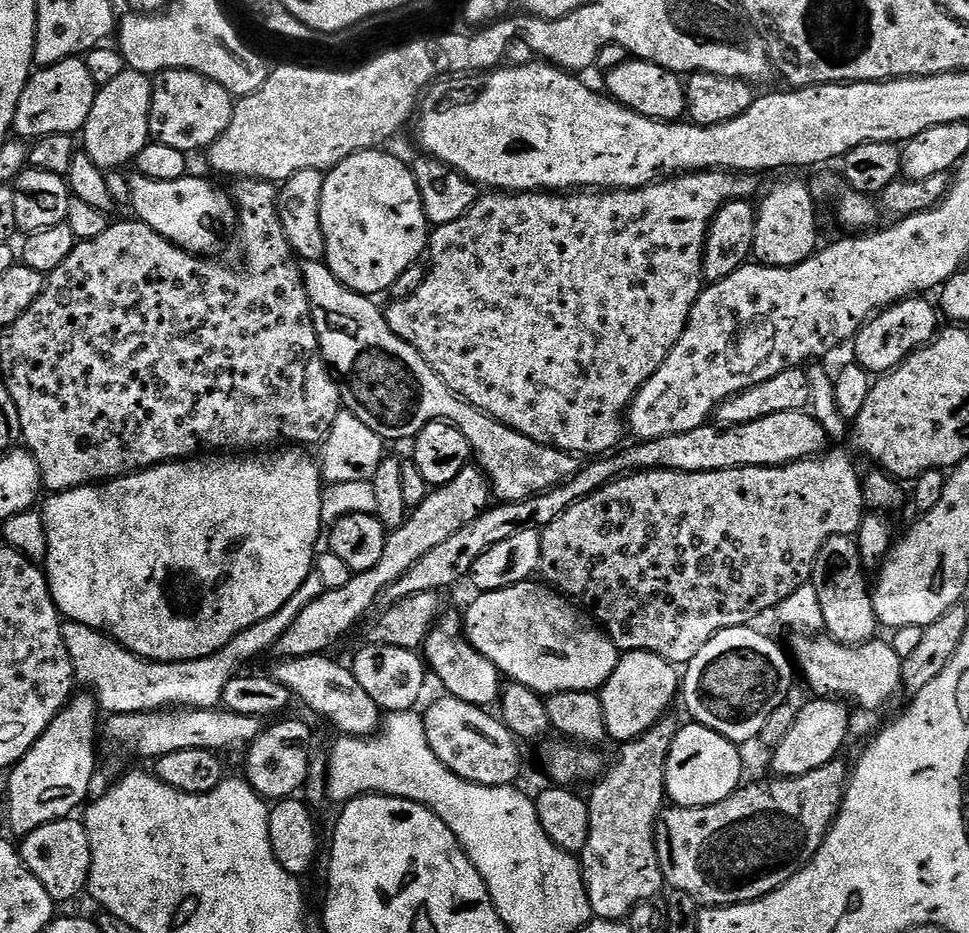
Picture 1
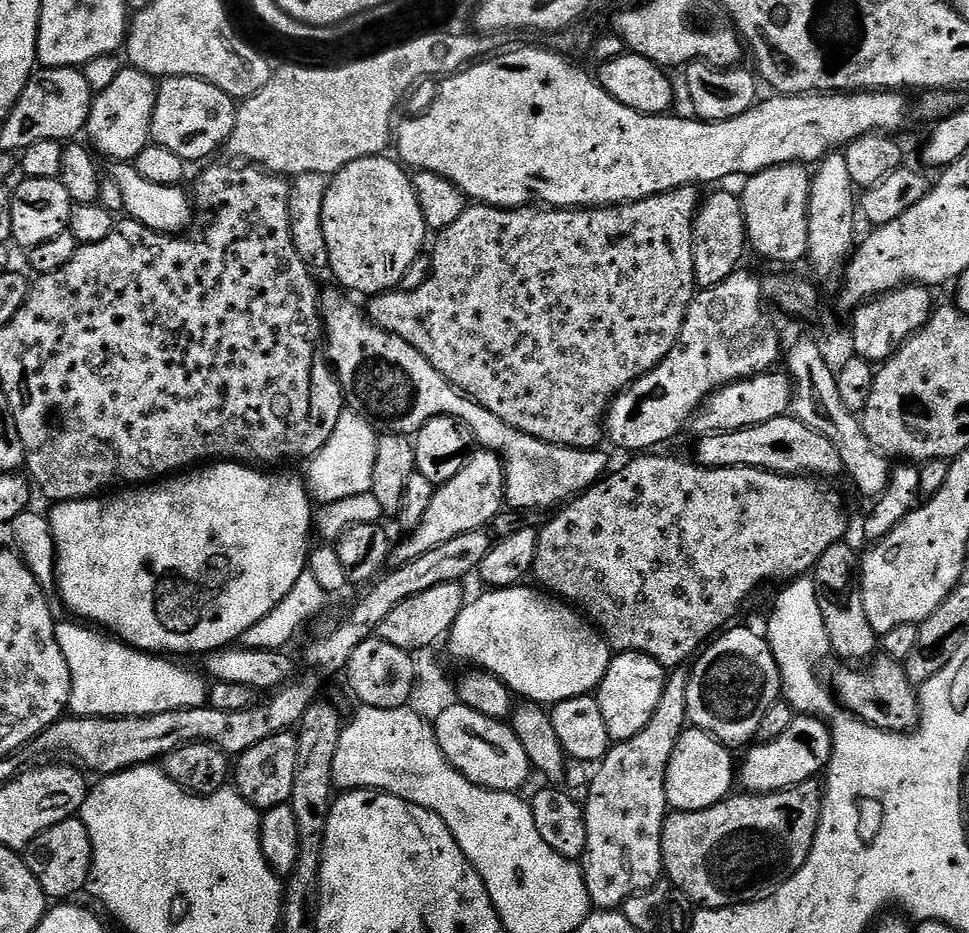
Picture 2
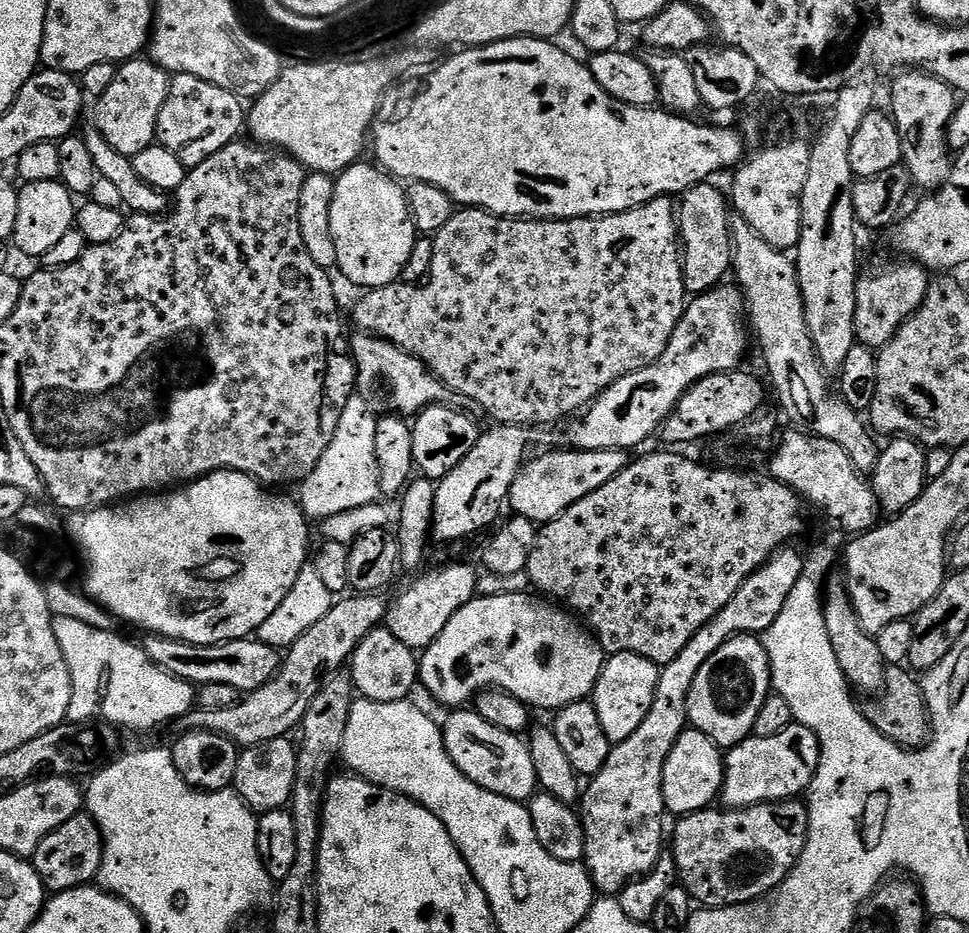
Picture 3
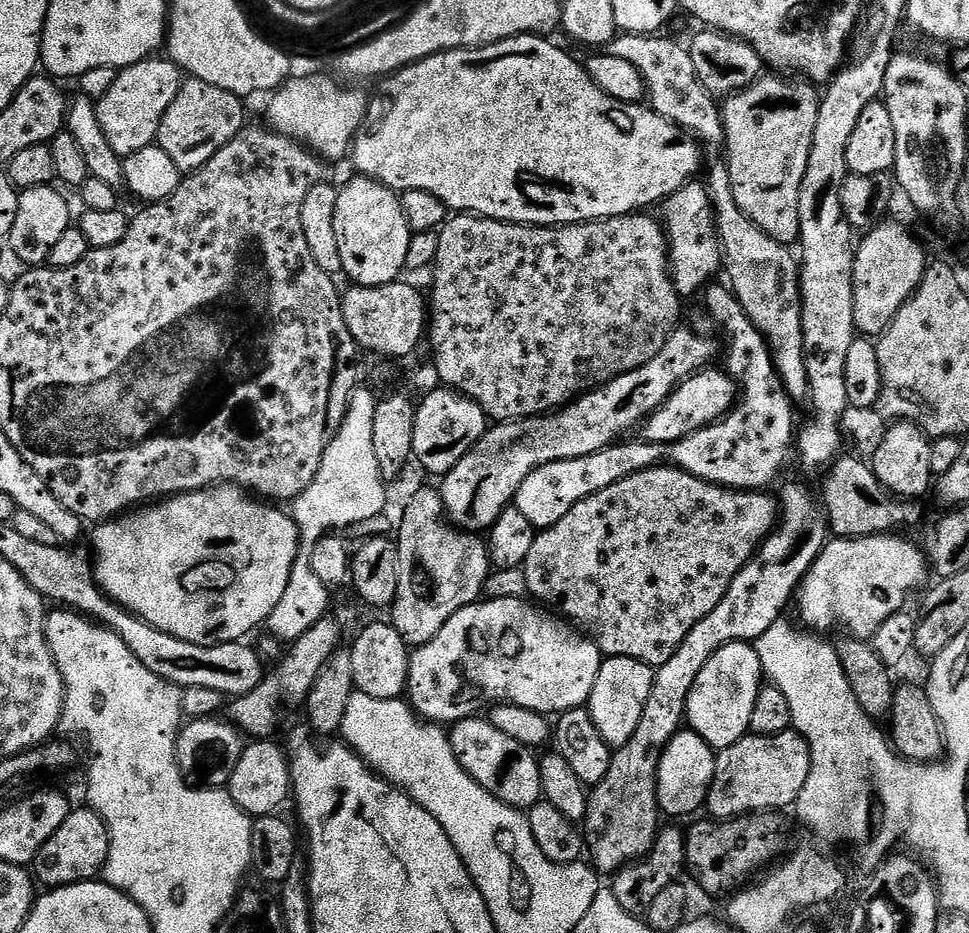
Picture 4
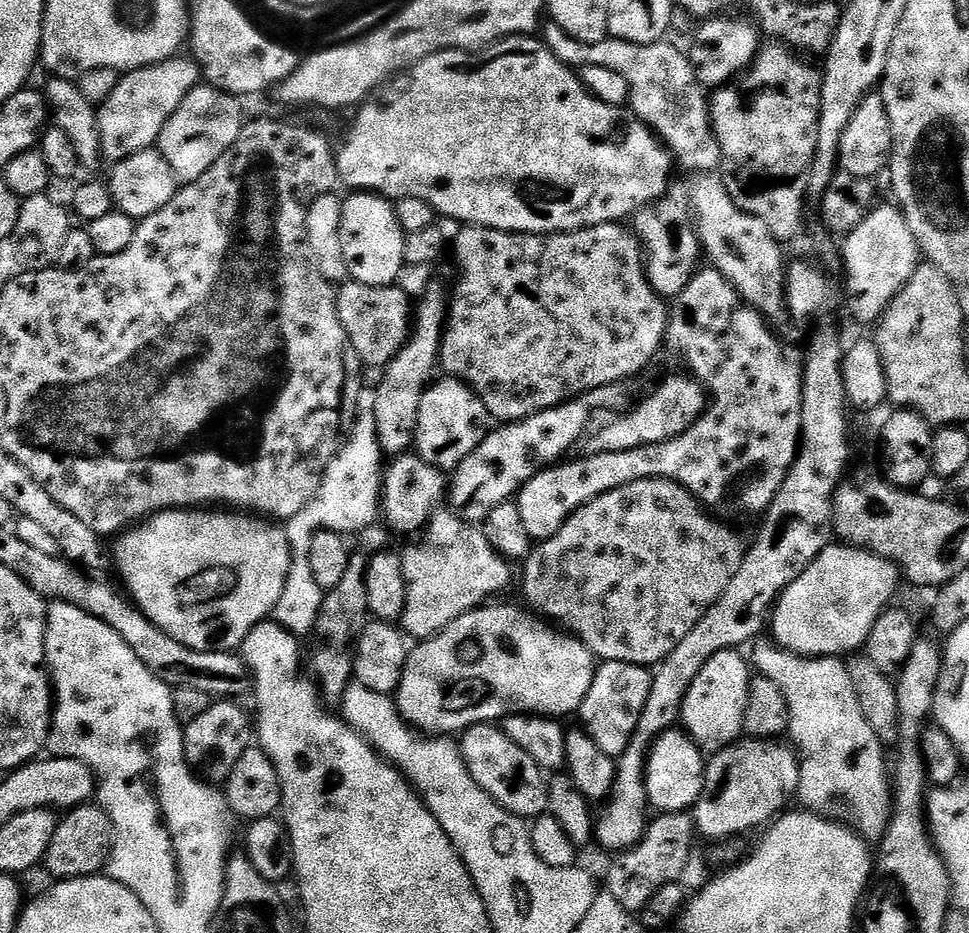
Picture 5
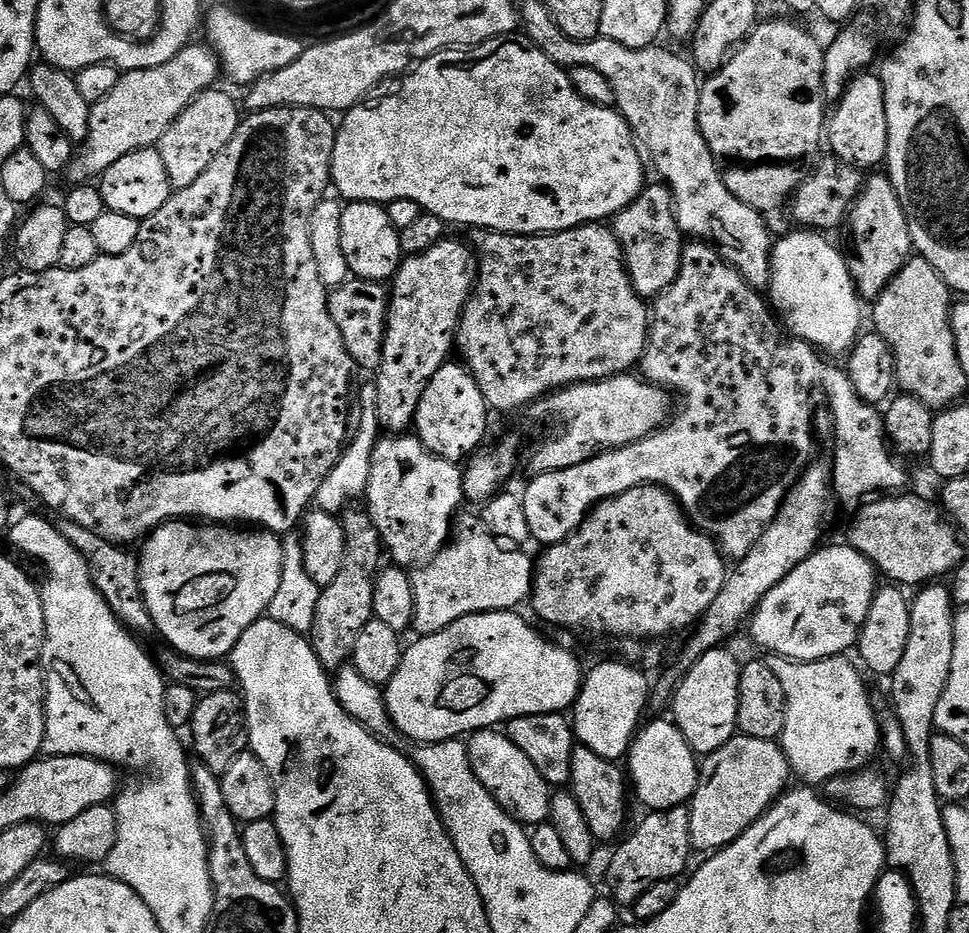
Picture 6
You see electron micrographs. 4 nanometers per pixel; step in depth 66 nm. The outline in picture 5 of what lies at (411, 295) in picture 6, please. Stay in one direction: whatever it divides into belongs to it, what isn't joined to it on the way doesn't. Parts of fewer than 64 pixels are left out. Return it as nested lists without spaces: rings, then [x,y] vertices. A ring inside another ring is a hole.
[[[432,288],[423,296],[414,310],[414,323],[411,325],[408,341],[387,368],[383,369],[381,376],[384,377],[381,378],[380,385],[375,385],[376,437],[385,457],[405,455],[416,443],[418,410],[424,397],[424,389],[429,387],[433,379],[432,371],[437,371],[438,368],[440,344],[444,340],[444,325],[448,319],[449,307],[449,297],[440,288]]]

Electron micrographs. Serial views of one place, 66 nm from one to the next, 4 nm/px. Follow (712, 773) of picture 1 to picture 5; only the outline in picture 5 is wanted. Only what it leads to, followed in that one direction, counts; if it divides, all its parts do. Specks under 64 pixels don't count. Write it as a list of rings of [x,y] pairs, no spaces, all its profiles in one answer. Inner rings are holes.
[[[683,730],[663,732],[652,744],[648,753],[646,790],[649,805],[657,813],[688,812],[704,789],[705,753]]]

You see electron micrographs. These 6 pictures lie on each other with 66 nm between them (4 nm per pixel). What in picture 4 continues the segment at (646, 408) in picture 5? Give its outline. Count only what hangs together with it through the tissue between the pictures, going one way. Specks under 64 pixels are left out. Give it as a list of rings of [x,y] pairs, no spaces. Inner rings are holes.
[[[709,366],[687,376],[677,384],[664,402],[648,415],[642,425],[643,439],[650,444],[677,444],[684,436],[720,420],[738,399],[738,388],[725,371]]]

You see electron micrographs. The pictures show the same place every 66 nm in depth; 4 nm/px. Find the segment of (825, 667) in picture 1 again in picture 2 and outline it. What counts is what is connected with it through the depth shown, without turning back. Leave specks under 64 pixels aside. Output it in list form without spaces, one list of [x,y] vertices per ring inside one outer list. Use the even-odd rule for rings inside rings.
[[[883,654],[877,655],[875,659],[867,665],[869,666],[865,672],[859,672],[859,667],[842,666],[833,674],[832,680],[830,676],[830,687],[839,703],[843,705],[847,711],[853,716],[860,717],[866,723],[874,725],[882,732],[899,732],[907,734],[917,727],[920,723],[920,697],[918,695],[917,685],[910,682],[910,678],[906,678],[906,670],[903,663]]]

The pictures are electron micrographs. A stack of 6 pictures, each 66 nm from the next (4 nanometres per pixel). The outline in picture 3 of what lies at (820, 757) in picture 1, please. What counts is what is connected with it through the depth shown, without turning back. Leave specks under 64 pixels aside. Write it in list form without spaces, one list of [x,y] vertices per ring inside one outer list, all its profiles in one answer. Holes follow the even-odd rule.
[[[793,722],[774,738],[749,736],[740,744],[727,749],[724,781],[720,787],[719,803],[725,809],[749,808],[755,804],[791,800],[807,793],[820,765],[820,744],[806,726]]]

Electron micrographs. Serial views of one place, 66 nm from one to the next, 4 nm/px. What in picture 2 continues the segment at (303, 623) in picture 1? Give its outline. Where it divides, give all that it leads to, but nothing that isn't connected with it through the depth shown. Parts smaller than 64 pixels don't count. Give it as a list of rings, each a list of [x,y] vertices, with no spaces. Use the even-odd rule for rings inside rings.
[[[473,451],[462,470],[450,478],[450,482],[439,485],[430,498],[430,506],[426,506],[426,514],[416,528],[407,533],[404,541],[397,543],[390,557],[393,565],[399,566],[442,546],[442,542],[450,542],[450,538],[458,538],[458,534],[470,534],[487,529],[492,521],[500,515],[504,503],[504,470],[493,452]]]

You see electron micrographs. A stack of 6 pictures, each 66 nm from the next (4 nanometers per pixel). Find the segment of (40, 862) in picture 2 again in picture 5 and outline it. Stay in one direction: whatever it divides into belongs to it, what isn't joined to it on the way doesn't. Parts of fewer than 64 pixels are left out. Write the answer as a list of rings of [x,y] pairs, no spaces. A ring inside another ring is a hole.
[[[96,802],[73,808],[65,816],[68,817],[65,820],[63,817],[57,823],[54,838],[50,838],[42,868],[56,876],[52,878],[57,881],[101,875],[107,869],[108,859],[112,856],[112,842],[116,838],[116,832],[112,829],[112,817]]]

